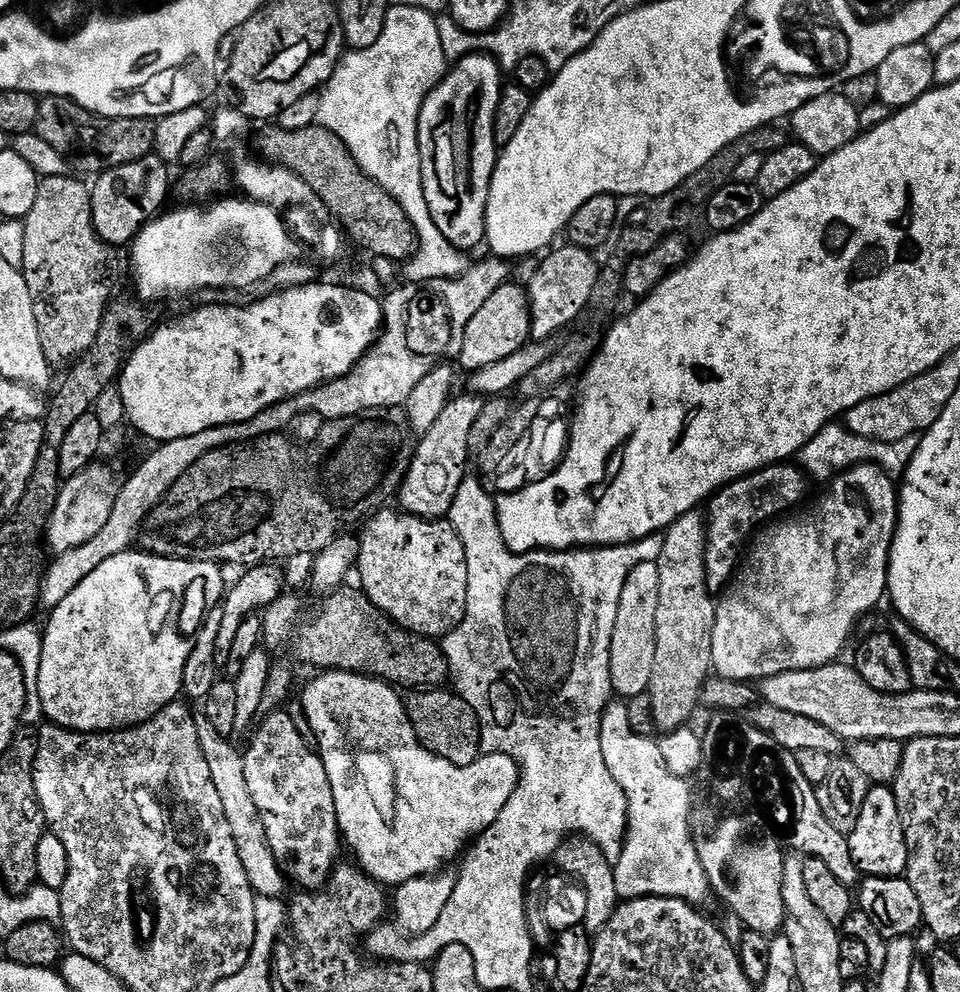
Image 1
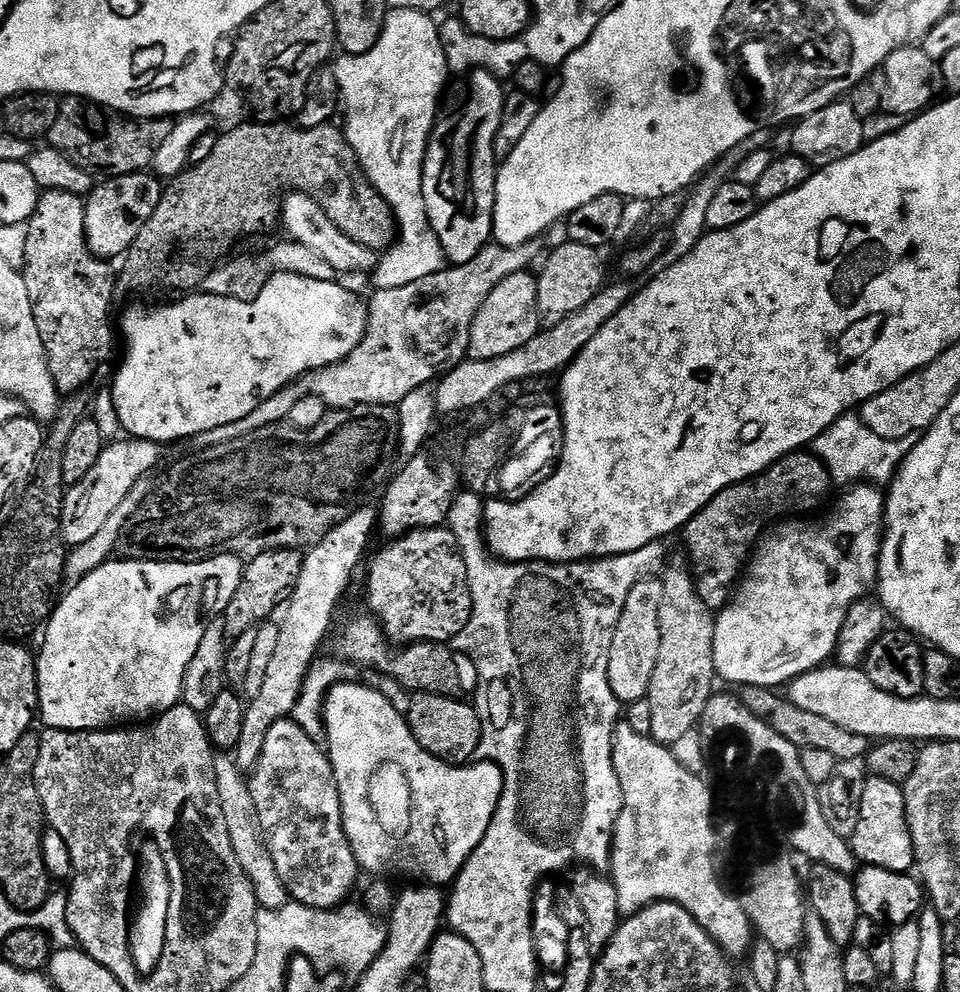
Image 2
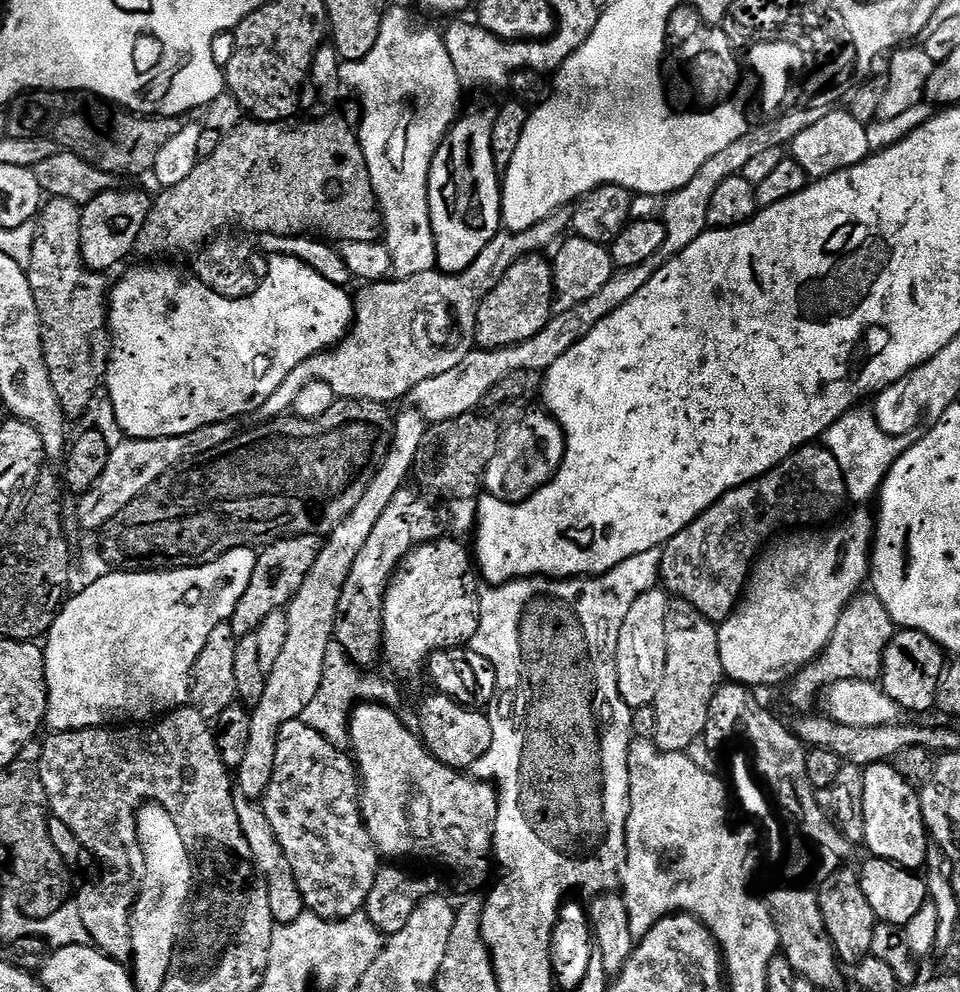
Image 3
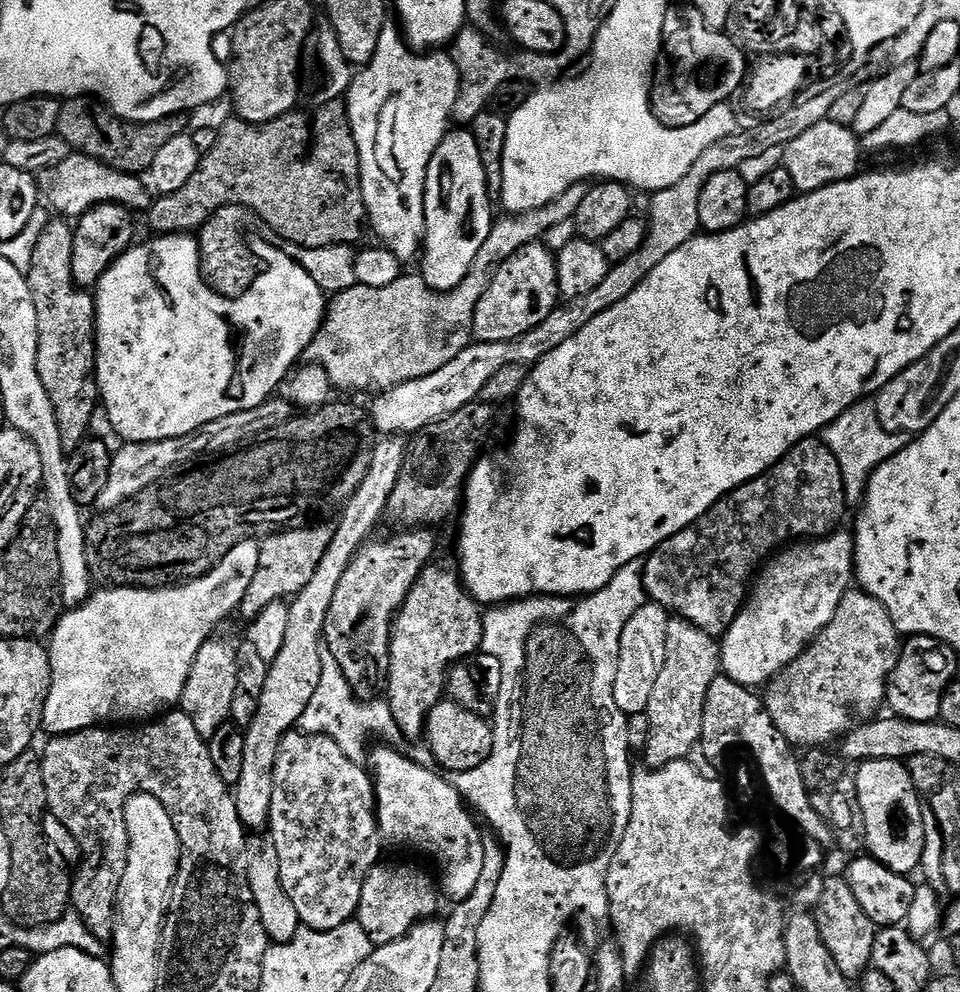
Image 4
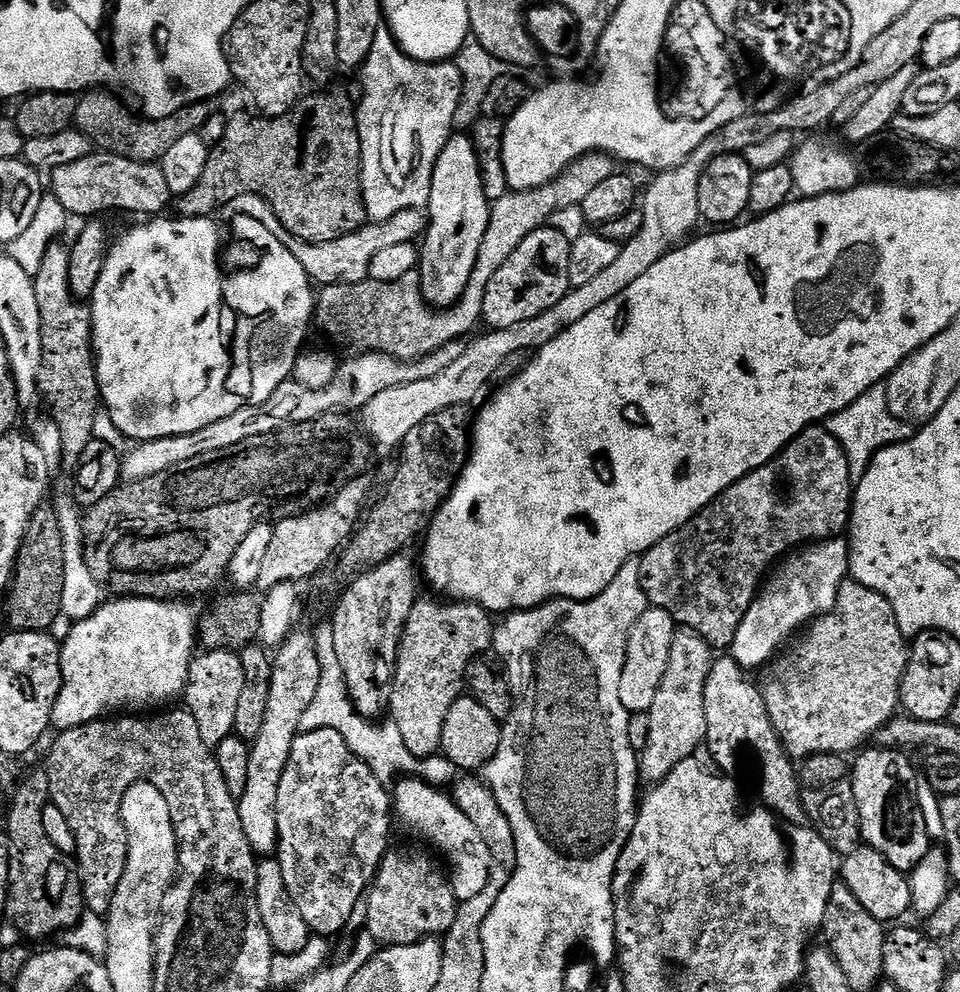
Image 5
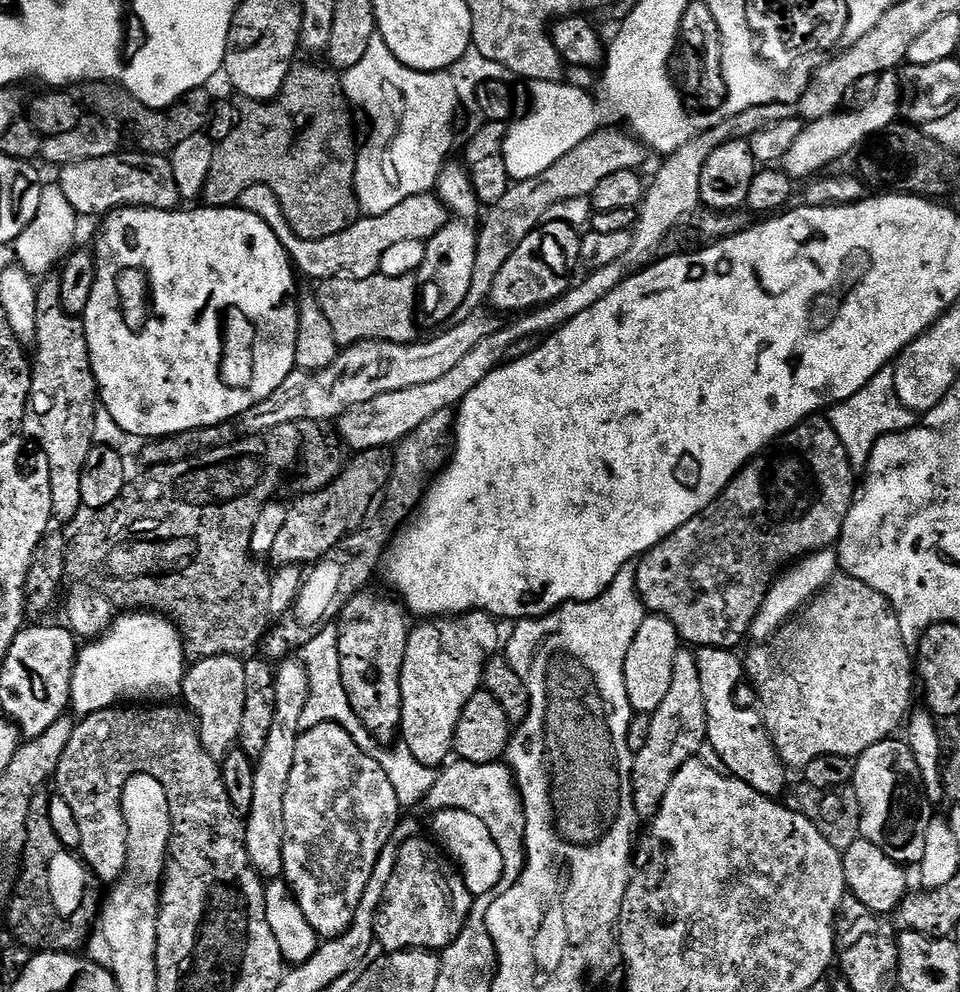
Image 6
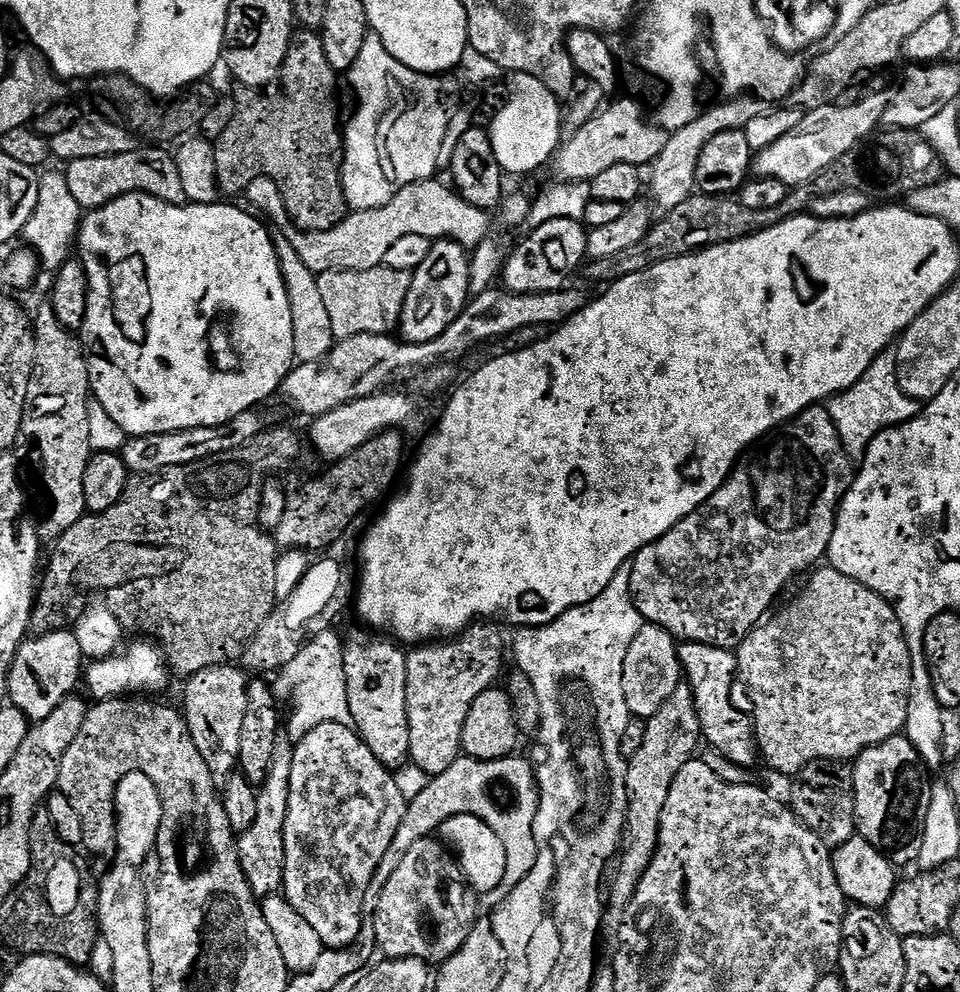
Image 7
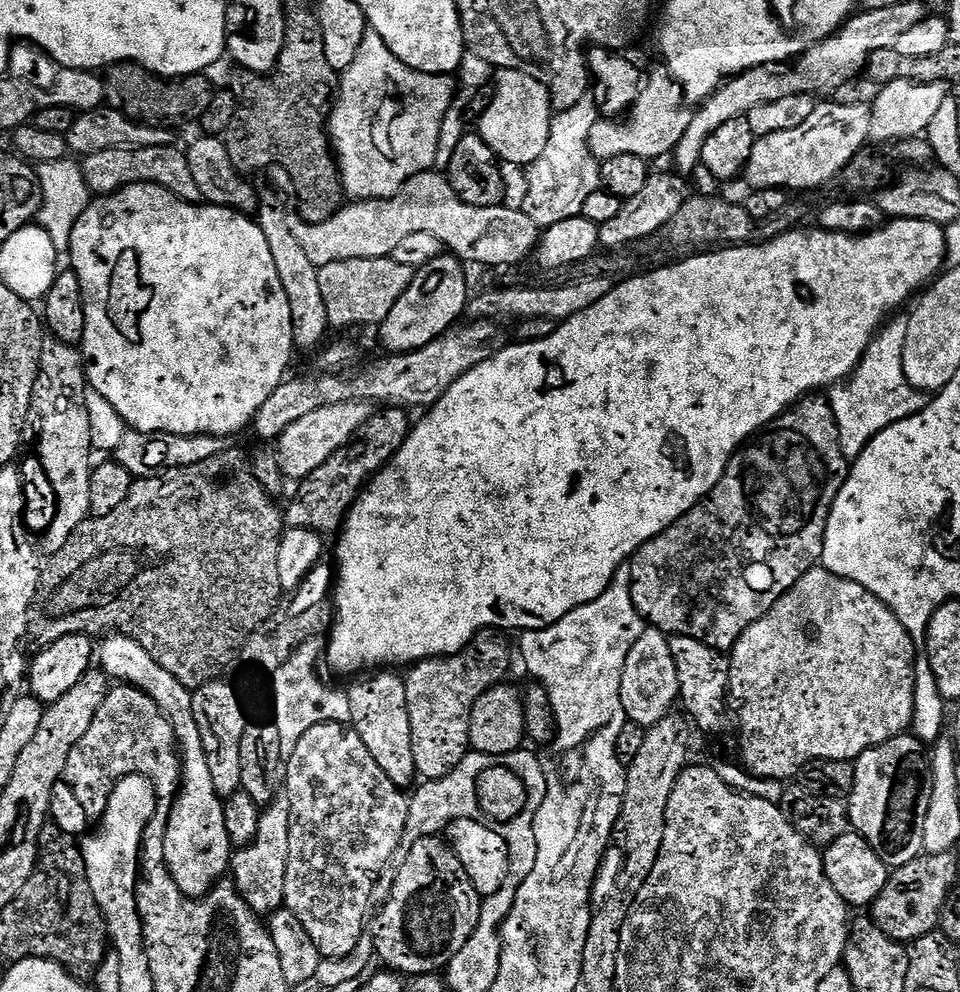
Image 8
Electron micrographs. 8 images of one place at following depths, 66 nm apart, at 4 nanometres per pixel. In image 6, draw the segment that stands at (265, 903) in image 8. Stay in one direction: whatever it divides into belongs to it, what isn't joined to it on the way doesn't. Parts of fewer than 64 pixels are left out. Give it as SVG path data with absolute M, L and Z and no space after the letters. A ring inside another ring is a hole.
M288 658L275 669L276 693L272 699L274 706L274 726L270 726L270 738L266 738L266 750L262 750L254 760L254 806L250 806L246 823L244 824L245 848L249 854L251 867L265 881L279 880L284 875L284 819L282 818L282 806L286 798L286 782L290 782L290 769L294 766L294 750L296 749L296 737L300 735L299 718L306 707L308 698L308 676L304 665L296 658Z

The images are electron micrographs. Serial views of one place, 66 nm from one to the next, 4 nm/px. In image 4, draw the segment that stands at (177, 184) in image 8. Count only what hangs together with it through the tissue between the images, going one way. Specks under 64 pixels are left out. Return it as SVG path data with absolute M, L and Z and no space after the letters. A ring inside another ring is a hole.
M83 154L66 157L58 166L50 166L39 173L38 184L43 199L53 213L66 218L79 218L99 204L125 204L133 210L144 210L151 205L154 196L149 185L144 184L139 175L111 168L101 160L95 160Z

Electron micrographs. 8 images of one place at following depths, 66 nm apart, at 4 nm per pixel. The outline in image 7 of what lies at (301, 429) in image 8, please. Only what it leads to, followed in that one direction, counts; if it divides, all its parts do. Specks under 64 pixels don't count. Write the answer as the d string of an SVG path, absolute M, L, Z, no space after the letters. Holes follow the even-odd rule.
M385 390L376 392L366 398L358 398L354 402L346 402L338 406L338 410L330 410L326 414L315 417L312 424L312 444L324 462L335 462L346 458L354 450L358 450L370 438L383 432L399 429L412 416L411 395L403 396L400 392Z

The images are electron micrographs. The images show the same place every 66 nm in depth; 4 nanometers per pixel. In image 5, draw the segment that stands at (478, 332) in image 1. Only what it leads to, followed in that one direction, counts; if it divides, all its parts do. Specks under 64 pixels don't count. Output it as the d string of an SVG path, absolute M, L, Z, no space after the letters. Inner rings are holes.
M549 226L536 228L524 239L522 246L502 262L498 274L490 278L490 286L486 286L486 298L482 302L482 320L489 329L518 326L518 322L530 322L530 318L538 318L538 314L546 314L550 306L562 302L562 298L572 287L570 282L570 250L572 240L564 237L558 229Z

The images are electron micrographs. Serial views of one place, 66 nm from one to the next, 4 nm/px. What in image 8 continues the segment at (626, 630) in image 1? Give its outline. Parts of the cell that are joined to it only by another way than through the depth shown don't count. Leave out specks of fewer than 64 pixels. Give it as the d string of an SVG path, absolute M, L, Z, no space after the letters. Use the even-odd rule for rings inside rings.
M648 626L642 638L630 646L630 654L626 654L620 691L624 715L645 729L653 728L663 716L669 715L673 711L672 703L677 703L680 694L678 670L674 666L674 654L670 654L668 642L669 637L659 628Z

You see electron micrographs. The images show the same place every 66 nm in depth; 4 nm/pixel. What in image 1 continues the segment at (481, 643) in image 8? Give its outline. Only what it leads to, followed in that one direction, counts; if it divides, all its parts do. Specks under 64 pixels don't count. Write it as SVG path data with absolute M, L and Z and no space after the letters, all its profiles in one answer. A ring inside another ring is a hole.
M381 510L371 517L363 525L364 533L359 533L360 553L356 559L355 571L360 572L359 587L362 589L368 601L378 610L382 610L398 627L405 628L408 632L413 632L415 636L427 636L429 638L443 638L452 632L466 614L466 586L468 585L468 571L466 570L466 550L462 546L460 536L453 530L451 523L447 519L424 520L421 516L410 516L403 510L388 512Z

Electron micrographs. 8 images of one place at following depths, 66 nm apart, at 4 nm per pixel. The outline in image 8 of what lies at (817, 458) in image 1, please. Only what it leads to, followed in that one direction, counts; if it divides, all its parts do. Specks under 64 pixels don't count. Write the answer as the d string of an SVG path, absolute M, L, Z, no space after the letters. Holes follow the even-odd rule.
M893 315L870 342L855 372L846 382L831 389L830 403L838 426L842 454L849 462L857 460L866 445L879 432L886 430L886 426L894 426L894 422L902 422L924 409L925 393L910 386L902 370L902 346L906 346L907 325L907 315Z

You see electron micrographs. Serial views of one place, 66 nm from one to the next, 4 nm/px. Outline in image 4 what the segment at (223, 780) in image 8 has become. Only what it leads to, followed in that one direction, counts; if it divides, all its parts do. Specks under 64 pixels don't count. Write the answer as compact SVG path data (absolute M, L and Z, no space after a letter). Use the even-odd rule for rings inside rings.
M213 638L204 643L194 658L179 707L198 726L206 738L212 737L224 724L229 723L234 706L234 690L238 690L237 645Z

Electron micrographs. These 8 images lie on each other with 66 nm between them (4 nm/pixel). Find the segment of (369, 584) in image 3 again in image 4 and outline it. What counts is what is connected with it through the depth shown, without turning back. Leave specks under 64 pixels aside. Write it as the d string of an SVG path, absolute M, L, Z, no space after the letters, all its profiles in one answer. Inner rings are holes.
M409 527L398 530L385 540L369 539L352 559L352 565L342 574L334 602L330 602L330 614L326 614L324 639L326 648L332 652L349 683L357 693L368 692L376 684L376 679L383 677L390 666L390 642L392 641L392 622L397 612L406 602L410 590L416 585L416 579L424 569L433 563L432 555L436 552L436 536L431 527Z

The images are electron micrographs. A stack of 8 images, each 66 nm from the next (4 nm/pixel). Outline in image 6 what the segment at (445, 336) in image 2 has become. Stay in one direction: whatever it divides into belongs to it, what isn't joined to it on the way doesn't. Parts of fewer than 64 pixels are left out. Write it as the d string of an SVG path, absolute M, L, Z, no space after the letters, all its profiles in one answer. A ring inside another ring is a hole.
M601 129L595 132L570 150L569 154L563 155L549 170L534 178L515 181L506 194L502 194L502 198L498 198L498 202L485 211L488 213L484 216L484 225L481 223L478 228L479 248L470 285L471 295L483 297L487 293L496 276L496 269L504 265L504 260L510 258L510 254L514 254L522 238L536 229L548 208L563 201L589 197L599 182L618 170L637 171L642 168L648 155L644 146L633 137L626 134L620 136L616 132L619 131ZM381 274L362 278L361 280L325 280L319 285L318 299L326 318L332 323L332 329L338 334L352 332L357 328L361 340L389 340L394 344L411 344L417 339L416 328L418 321L416 309L418 307L418 293L415 275L402 277L386 277Z

